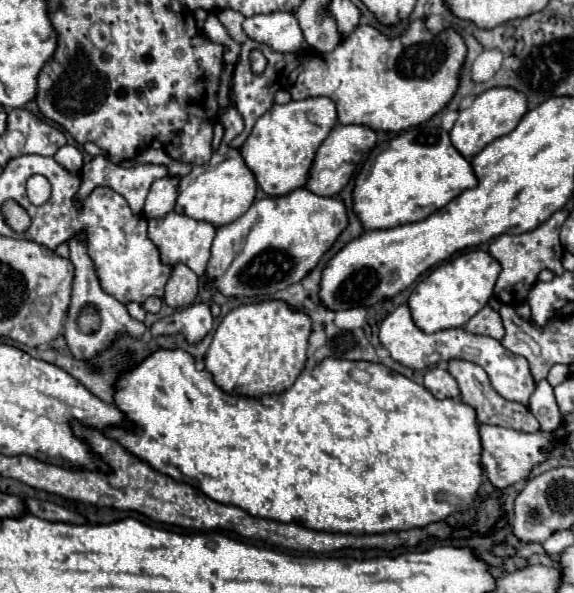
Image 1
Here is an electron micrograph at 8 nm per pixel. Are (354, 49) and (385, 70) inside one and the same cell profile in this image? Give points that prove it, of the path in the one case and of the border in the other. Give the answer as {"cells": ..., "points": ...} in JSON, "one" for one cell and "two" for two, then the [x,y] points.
{"cells":"one","points":[[368,64]]}

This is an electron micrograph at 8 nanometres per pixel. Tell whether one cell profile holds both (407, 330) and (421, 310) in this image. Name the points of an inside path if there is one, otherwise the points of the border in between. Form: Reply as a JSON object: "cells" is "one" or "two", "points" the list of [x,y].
{"cells":"two","points":[[406,301],[416,326],[424,332],[434,333],[446,328],[464,327]]}

